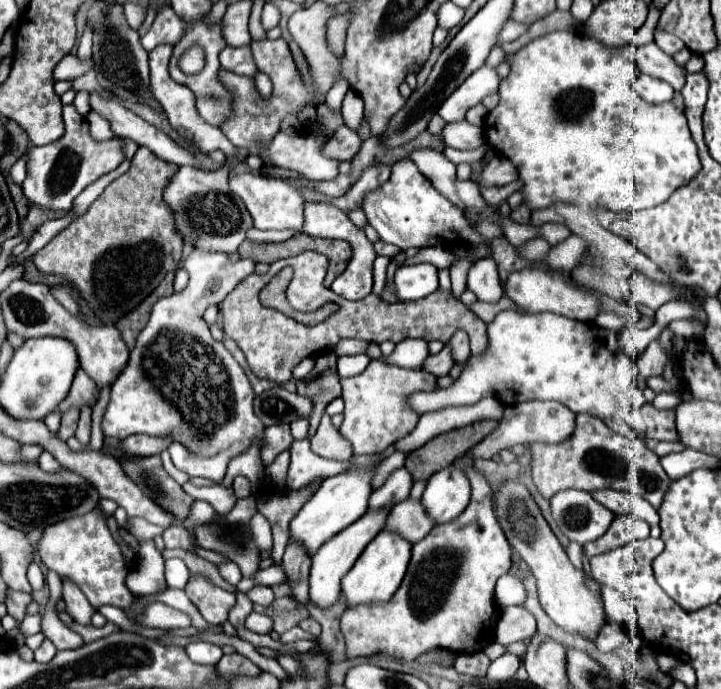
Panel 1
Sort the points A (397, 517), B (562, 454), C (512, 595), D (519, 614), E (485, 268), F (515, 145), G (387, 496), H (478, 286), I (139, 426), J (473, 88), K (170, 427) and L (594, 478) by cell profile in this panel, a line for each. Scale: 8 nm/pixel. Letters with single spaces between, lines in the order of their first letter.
A
B L
C
D
E H
F
G
I K
J

